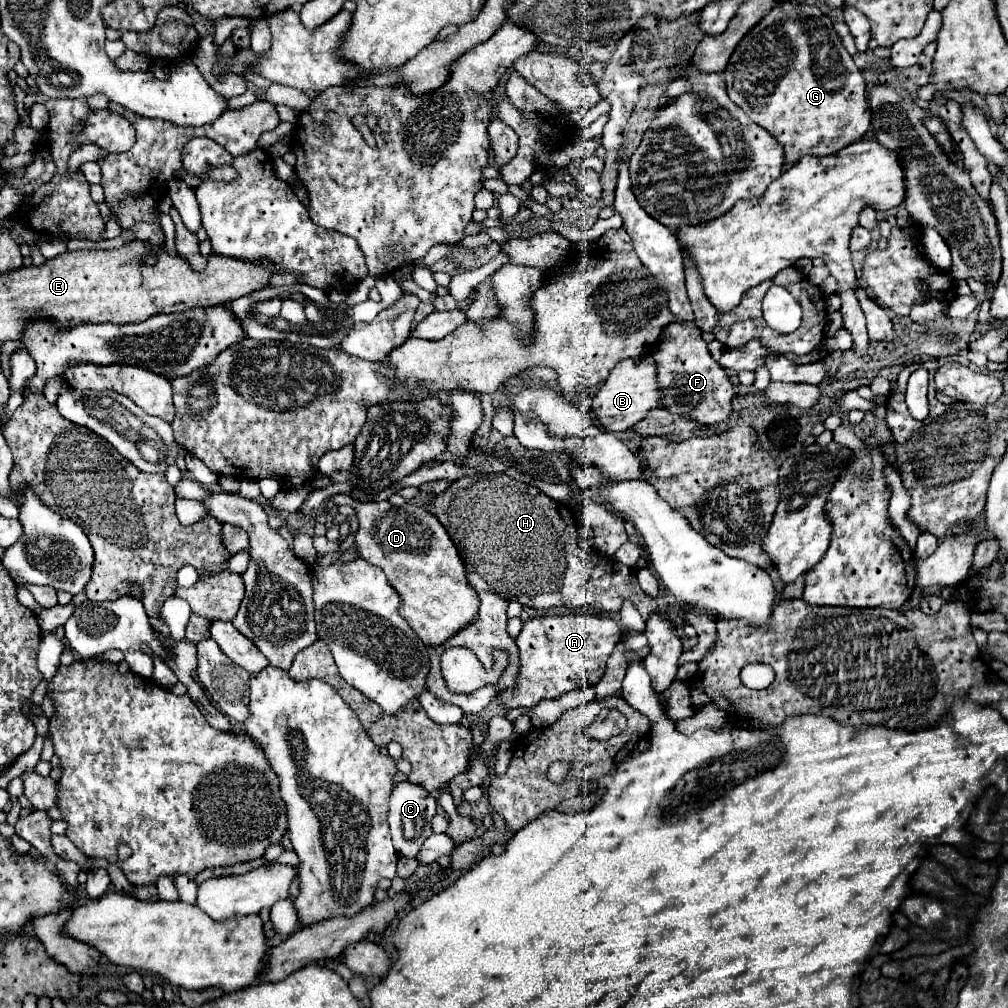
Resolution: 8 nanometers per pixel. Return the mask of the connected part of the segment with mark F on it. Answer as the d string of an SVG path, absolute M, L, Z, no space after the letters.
M676 322L668 324L656 344L654 360L658 360L656 384L662 394L662 404L668 412L682 414L684 418L702 426L724 422L730 416L734 386L726 370L720 368L720 364L710 356L706 342L700 336L700 328L680 326Z

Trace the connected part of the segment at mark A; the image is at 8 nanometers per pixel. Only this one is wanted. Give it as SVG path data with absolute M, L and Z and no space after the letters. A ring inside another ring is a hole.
M572 614L572 616L544 616L524 622L522 632L516 638L520 648L520 668L516 688L506 688L498 693L500 702L506 708L530 708L542 698L558 698L564 692L594 686L604 670L606 660L620 640L622 628L610 616L594 614Z

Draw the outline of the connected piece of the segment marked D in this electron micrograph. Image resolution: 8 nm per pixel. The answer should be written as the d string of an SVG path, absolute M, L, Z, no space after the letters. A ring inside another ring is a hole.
M338 494L332 502L338 506L348 504L356 510L360 530L356 532L354 544L358 546L360 558L384 570L388 582L402 598L400 614L426 646L444 644L444 640L478 618L478 592L470 586L466 566L446 528L434 514L408 502L404 506L392 506L386 500L358 502L348 494Z

